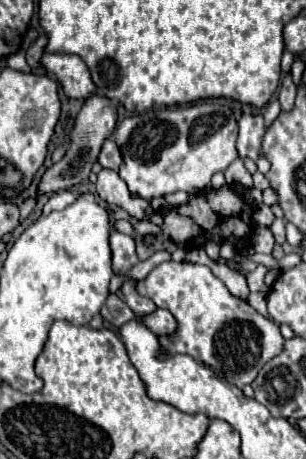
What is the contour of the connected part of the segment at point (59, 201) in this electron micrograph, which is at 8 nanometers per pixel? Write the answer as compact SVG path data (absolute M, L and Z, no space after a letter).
M60 190L54 196L50 196L50 200L44 204L42 208L42 216L48 216L52 210L62 210L64 206L72 204L76 201L76 194L72 194L70 190Z

